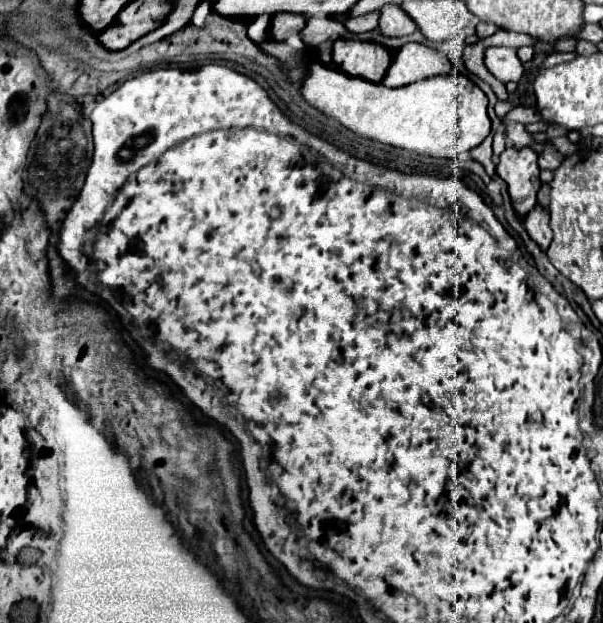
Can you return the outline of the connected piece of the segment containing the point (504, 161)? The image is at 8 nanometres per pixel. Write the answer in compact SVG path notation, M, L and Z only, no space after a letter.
M507 146L497 164L497 174L507 182L511 202L519 216L525 216L537 202L537 190L541 186L537 152L529 146Z

